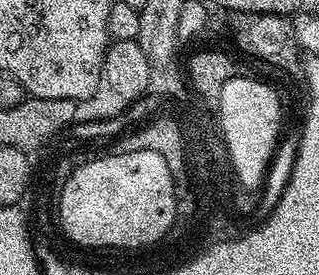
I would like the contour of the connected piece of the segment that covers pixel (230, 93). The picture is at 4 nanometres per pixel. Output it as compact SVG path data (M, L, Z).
M233 76L227 80L221 96L220 113L224 119L226 138L230 138L234 166L238 166L238 174L242 174L242 182L246 182L246 186L261 187L266 181L267 170L283 133L282 102L268 83L261 82L258 78L240 76Z

